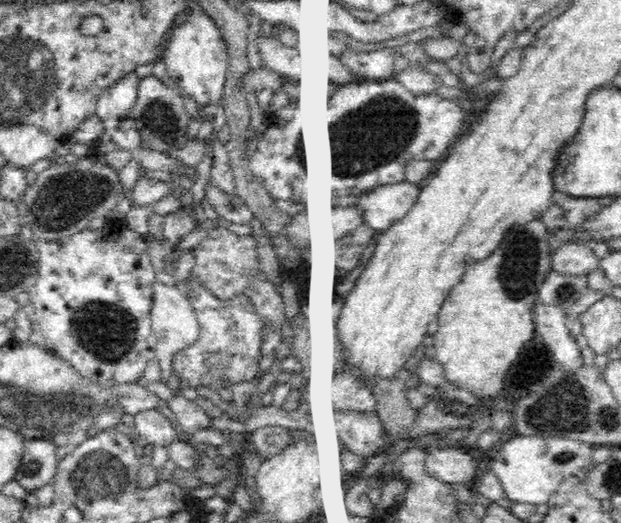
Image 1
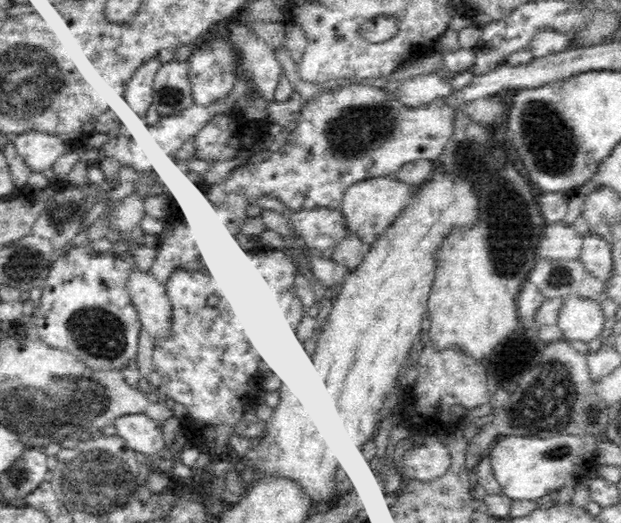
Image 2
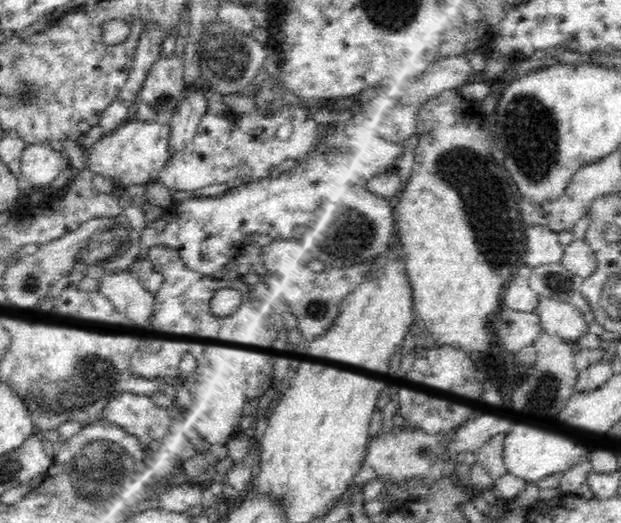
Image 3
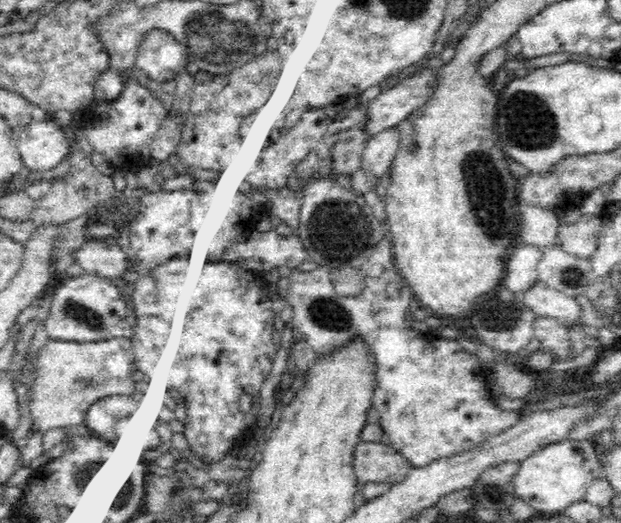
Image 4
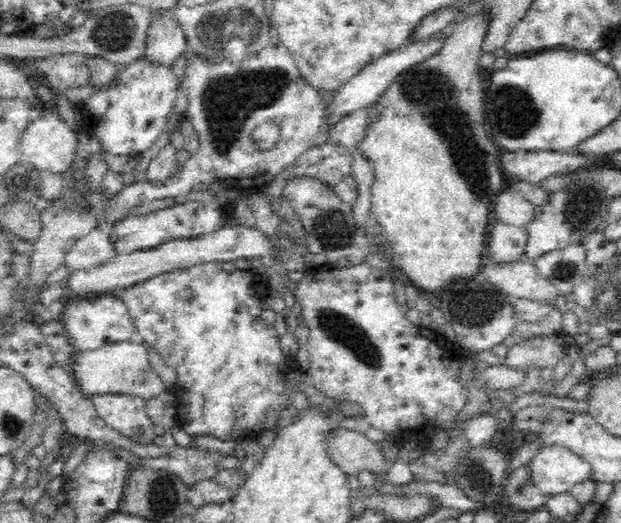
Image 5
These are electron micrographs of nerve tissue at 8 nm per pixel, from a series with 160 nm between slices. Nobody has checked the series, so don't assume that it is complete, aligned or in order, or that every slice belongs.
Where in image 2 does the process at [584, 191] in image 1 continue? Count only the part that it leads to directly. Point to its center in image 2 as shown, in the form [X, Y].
[562, 129]

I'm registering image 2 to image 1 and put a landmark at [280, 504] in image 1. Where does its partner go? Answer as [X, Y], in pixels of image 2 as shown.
[280, 508]

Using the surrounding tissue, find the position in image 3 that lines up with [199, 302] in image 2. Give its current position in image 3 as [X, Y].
[209, 310]

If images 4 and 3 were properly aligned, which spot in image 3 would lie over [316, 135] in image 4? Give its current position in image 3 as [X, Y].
[306, 144]

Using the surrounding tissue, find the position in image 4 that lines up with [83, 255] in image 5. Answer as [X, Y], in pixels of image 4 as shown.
[80, 253]

